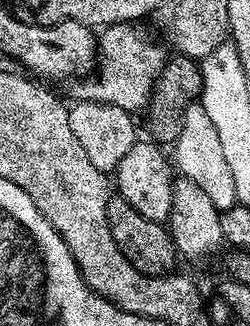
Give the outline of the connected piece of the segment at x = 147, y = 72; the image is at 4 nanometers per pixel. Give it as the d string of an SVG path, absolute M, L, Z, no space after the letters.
M123 22L105 26L98 34L98 65L94 72L71 83L71 97L78 102L114 104L129 112L147 111L152 89L165 61L166 53L144 24Z

